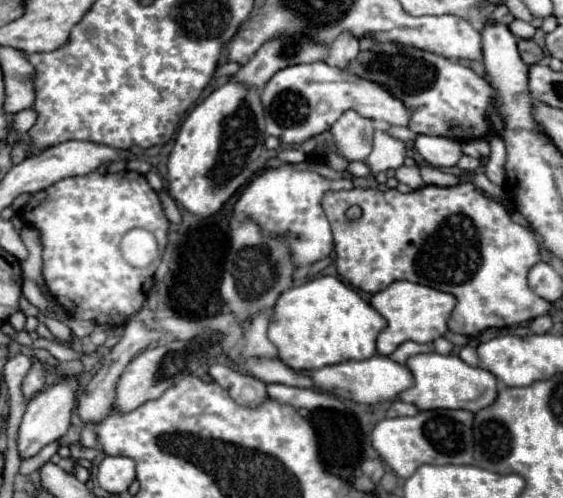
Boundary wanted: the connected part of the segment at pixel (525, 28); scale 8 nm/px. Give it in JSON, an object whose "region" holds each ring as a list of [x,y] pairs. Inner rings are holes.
{"region":[[[515,19],[511,25],[509,25],[511,33],[517,37],[517,39],[531,39],[535,35],[535,27],[531,23],[525,23],[521,19]]]}

